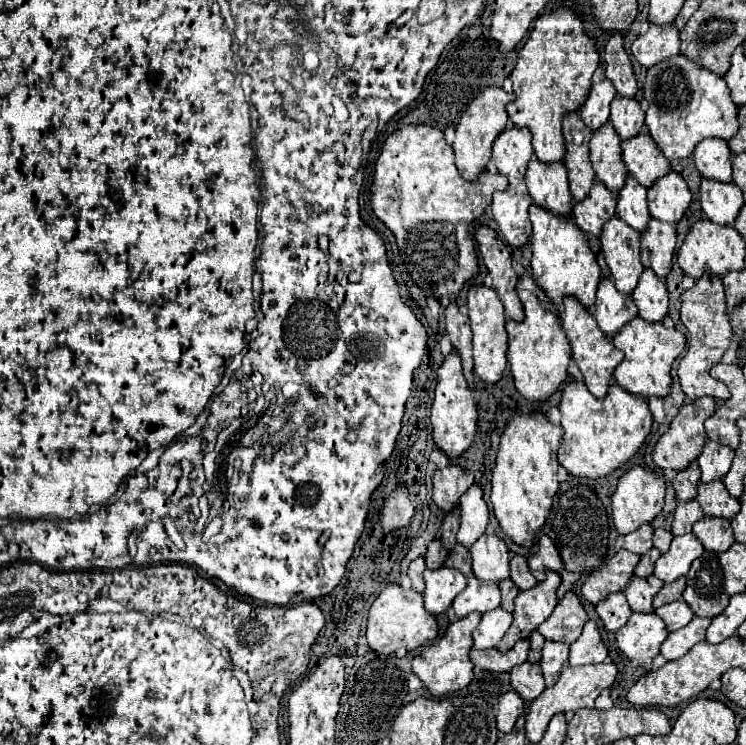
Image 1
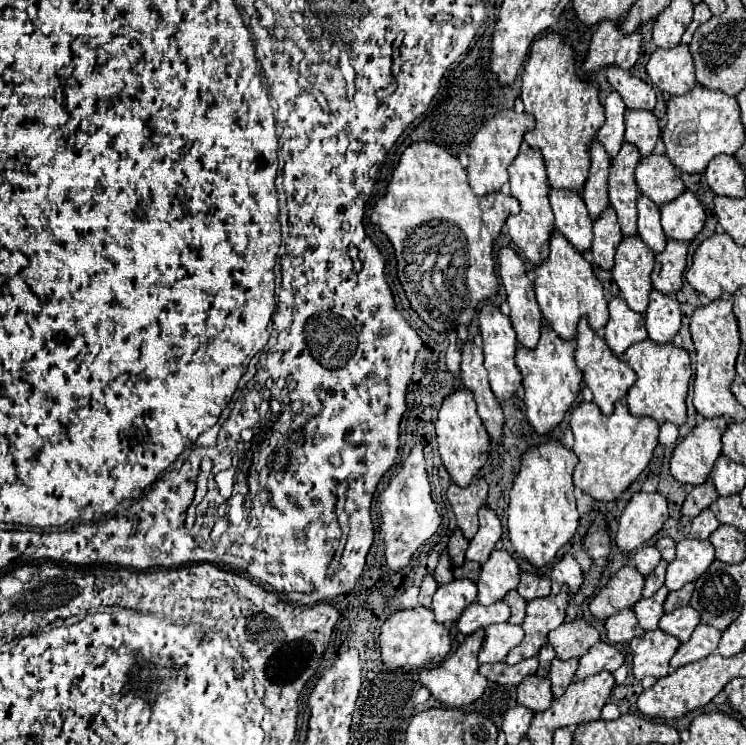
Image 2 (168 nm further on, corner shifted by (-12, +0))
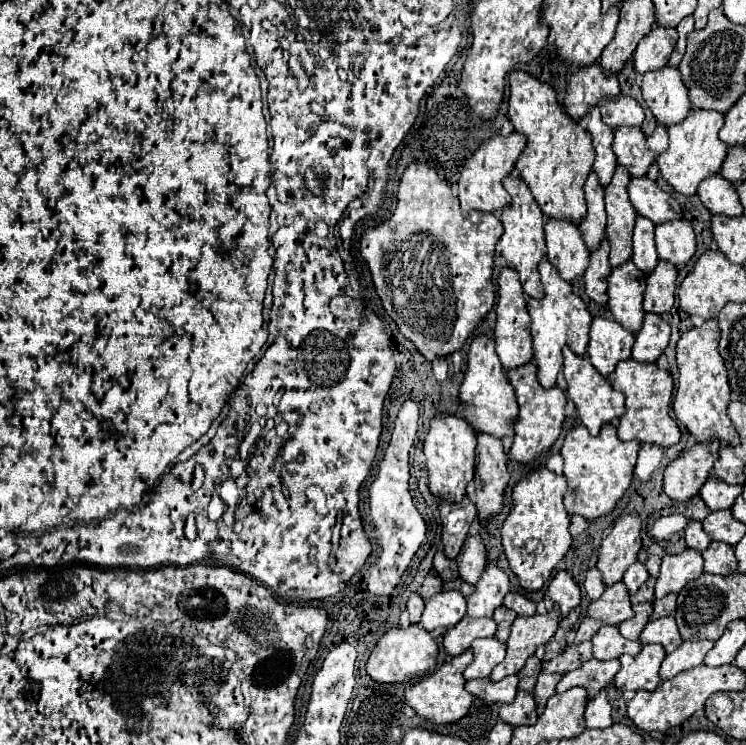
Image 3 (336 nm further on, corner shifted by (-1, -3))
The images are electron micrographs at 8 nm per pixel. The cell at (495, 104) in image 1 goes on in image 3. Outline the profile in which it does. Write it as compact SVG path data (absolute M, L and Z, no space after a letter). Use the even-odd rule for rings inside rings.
M501 132L493 134L491 138L483 140L481 146L473 152L473 156L465 162L461 178L459 178L459 202L461 212L467 214L469 210L485 210L485 212L497 212L509 204L509 194L503 188L501 180L505 174L509 174L515 166L517 156L523 152L527 144L527 138L519 132L511 132L503 136Z

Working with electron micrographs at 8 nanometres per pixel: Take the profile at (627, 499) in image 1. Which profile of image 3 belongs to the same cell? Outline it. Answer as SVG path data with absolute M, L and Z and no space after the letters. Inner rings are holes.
M631 512L627 516L621 516L615 520L611 532L601 542L601 556L597 562L597 568L603 572L603 582L607 586L619 582L627 570L637 560L637 552L641 550L641 516L637 512Z

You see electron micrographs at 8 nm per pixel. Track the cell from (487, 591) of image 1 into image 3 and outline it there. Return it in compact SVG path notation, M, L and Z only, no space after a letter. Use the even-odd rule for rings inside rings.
M465 616L457 626L449 628L443 636L443 646L449 656L459 656L471 646L475 638L487 638L495 634L493 618L469 618Z

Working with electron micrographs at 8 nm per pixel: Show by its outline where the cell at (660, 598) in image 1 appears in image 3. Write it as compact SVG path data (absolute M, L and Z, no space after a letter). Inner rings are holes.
M667 594L665 598L655 600L655 602L653 602L655 612L653 612L651 620L657 620L657 618L661 618L661 616L671 616L671 614L675 614L675 606L677 606L677 594Z

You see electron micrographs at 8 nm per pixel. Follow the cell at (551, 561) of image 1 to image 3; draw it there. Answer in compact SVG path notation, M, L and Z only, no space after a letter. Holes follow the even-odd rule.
M559 570L553 580L547 586L547 594L549 598L559 606L561 614L567 616L573 608L579 606L581 602L581 594L579 594L579 586L573 580L569 570Z

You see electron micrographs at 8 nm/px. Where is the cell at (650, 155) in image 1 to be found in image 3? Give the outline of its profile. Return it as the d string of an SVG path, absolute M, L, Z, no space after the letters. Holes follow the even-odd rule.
M647 174L643 178L631 178L627 192L637 214L649 218L655 224L681 218L679 202L671 194L663 192Z

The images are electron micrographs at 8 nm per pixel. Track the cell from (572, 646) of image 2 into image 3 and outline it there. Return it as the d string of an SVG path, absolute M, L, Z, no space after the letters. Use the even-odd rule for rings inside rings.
M581 642L581 644L567 644L567 648L553 660L543 662L545 672L559 672L565 674L569 670L575 670L581 666L587 658L591 658L591 642Z

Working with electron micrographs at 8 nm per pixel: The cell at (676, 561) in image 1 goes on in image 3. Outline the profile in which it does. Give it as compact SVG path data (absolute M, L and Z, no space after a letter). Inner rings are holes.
M687 548L681 554L663 556L661 574L655 584L655 598L663 598L671 592L679 592L689 580L697 580L703 572L701 552Z

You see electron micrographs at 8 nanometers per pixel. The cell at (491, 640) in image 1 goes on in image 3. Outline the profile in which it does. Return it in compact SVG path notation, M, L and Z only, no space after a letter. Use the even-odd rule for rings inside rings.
M479 638L477 642L473 642L473 654L475 660L467 666L467 670L463 672L463 676L469 678L487 678L493 668L505 658L505 644L497 642L497 638Z

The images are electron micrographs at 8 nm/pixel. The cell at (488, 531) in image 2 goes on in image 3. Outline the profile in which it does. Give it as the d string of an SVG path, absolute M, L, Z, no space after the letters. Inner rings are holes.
M479 534L467 536L461 554L457 556L457 564L459 564L459 576L463 580L467 580L469 584L475 584L479 580L487 564L487 550Z

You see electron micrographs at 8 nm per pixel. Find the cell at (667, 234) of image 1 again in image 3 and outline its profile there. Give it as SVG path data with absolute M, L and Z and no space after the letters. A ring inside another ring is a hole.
M657 262L655 270L647 276L643 310L653 314L669 312L675 296L675 280L677 280L677 268L669 266L669 262Z

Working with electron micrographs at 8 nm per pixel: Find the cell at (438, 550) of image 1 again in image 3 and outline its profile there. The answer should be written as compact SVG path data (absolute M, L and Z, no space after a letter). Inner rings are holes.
M431 570L429 574L427 574L427 578L423 580L423 590L421 590L421 596L427 600L427 598L431 598L433 594L437 594L437 592L441 592L441 586L443 586L443 580Z

